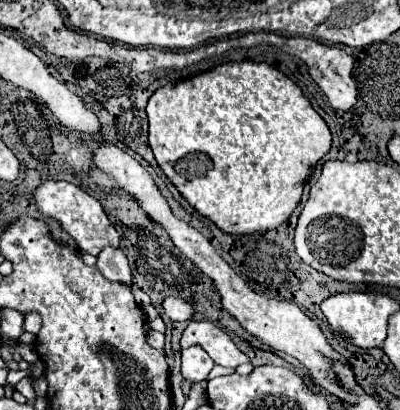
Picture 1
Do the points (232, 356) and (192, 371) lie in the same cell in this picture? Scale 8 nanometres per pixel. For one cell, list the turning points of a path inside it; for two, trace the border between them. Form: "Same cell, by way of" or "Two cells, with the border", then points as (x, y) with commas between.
Two cells, with the border (182, 349), (200, 346), (210, 355), (215, 364)

